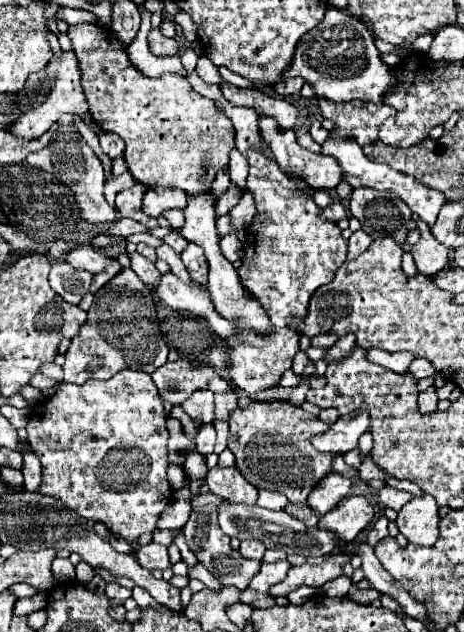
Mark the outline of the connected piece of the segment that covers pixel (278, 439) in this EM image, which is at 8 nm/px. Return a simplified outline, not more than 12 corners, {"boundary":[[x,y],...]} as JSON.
{"boundary":[[289,402],[229,416],[229,448],[255,488],[307,502],[331,472],[309,436],[331,424]]}

